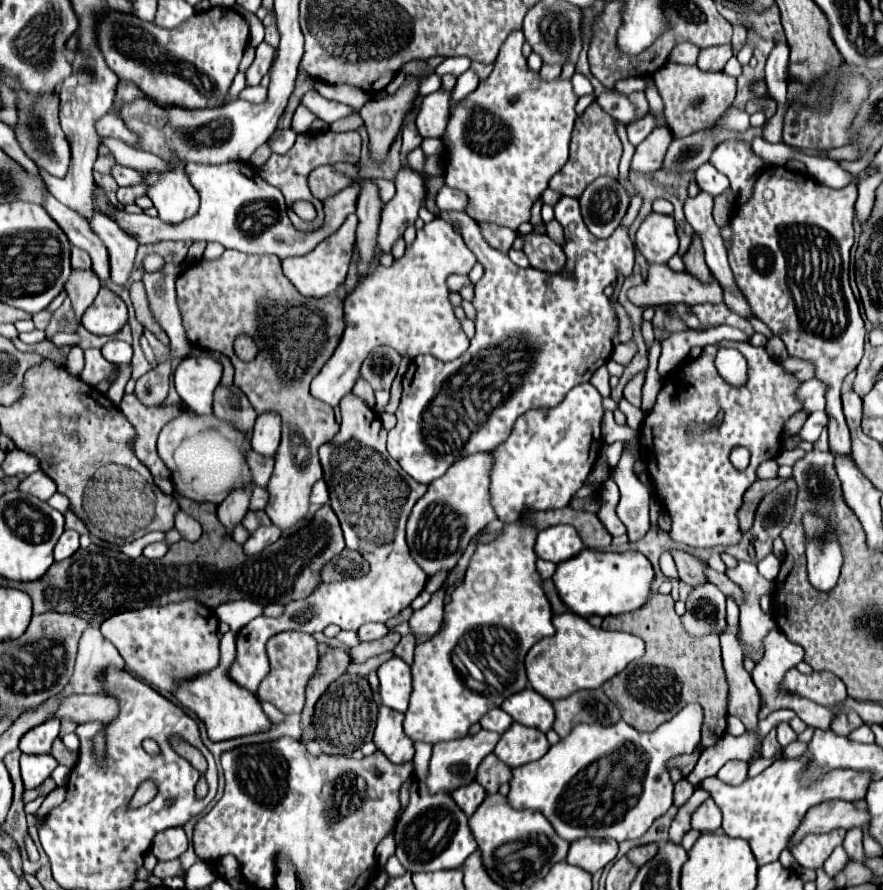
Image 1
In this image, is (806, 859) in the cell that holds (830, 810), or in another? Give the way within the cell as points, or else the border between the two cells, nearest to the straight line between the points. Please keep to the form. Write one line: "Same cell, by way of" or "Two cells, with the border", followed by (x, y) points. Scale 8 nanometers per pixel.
Two cells, with the border (790, 848), (793, 847), (793, 845), (800, 843), (807, 835), (810, 834), (830, 833), (833, 829), (840, 828), (846, 829), (847, 831)

